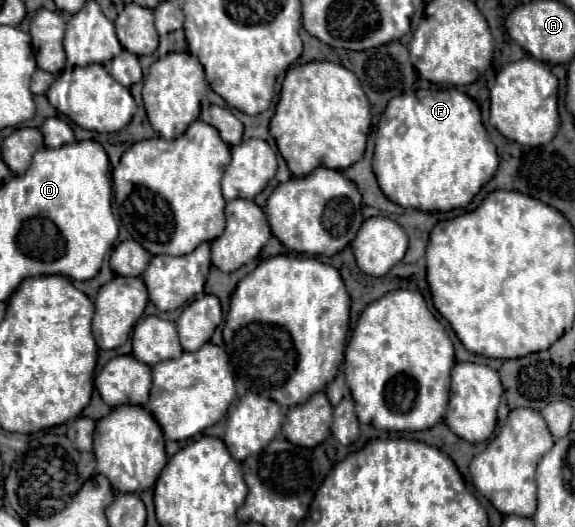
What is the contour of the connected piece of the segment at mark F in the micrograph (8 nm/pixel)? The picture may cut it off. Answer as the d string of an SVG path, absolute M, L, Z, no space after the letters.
M419 89L391 99L379 119L373 171L383 193L401 207L451 211L465 207L497 171L497 151L481 121L479 105L459 89Z

